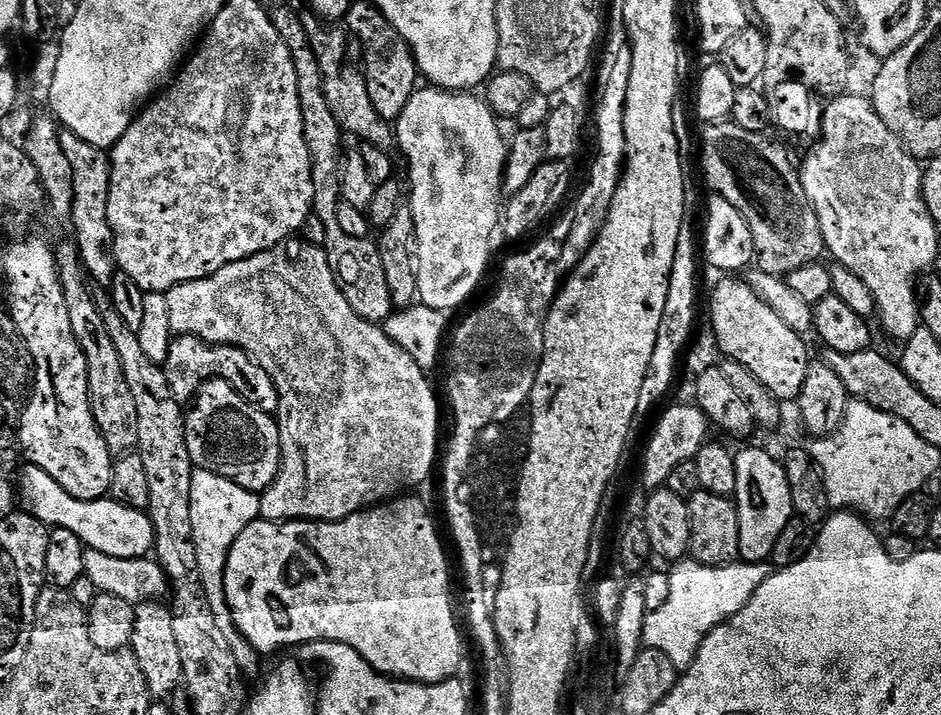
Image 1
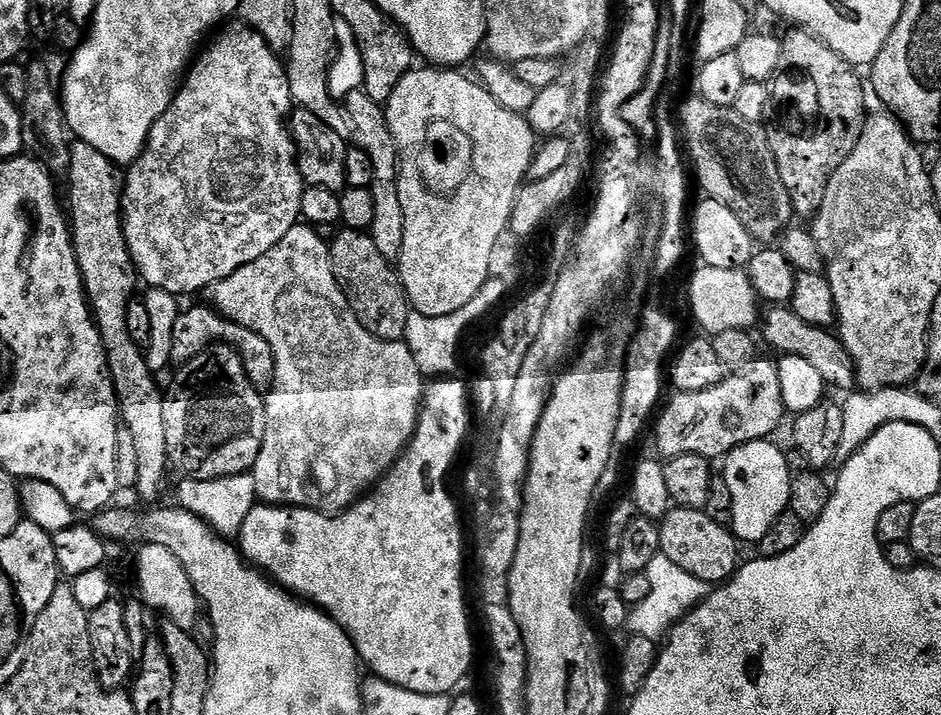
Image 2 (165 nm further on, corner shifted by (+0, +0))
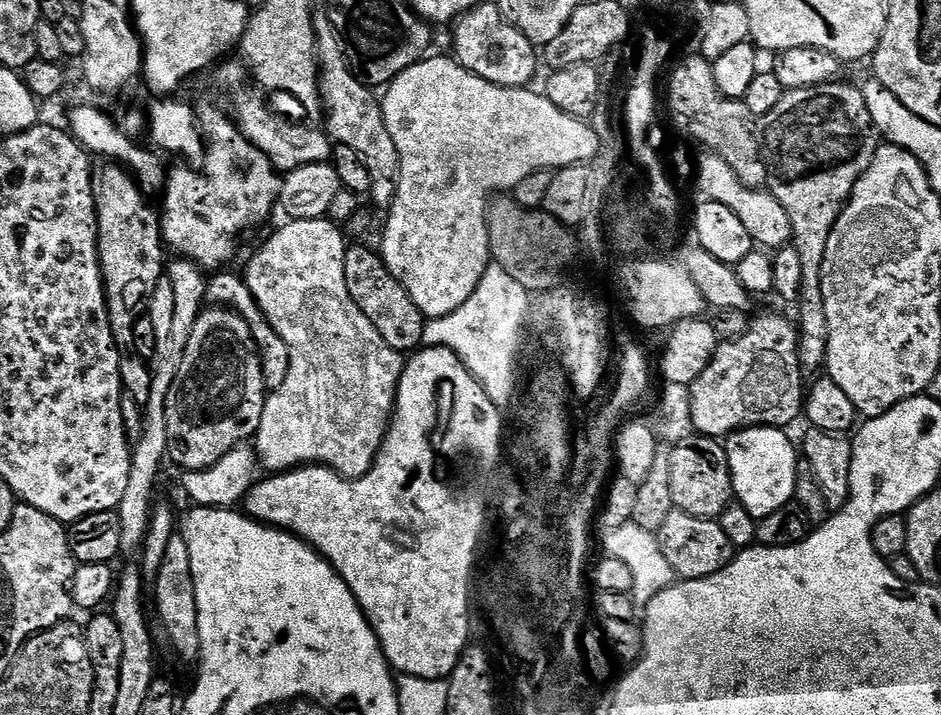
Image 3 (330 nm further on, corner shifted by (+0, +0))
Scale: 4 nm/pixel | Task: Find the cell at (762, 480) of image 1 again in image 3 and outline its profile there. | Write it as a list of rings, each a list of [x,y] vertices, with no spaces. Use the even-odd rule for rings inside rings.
[[[742,428],[727,437],[724,453],[728,455],[728,465],[732,475],[732,491],[735,499],[757,521],[782,510],[793,503],[796,495],[798,448],[792,445],[787,431],[778,428]]]

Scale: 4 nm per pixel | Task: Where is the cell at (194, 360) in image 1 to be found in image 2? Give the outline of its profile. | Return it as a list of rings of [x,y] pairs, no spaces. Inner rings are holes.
[[[207,303],[204,304],[198,305],[197,308],[185,307],[180,313],[178,322],[174,322],[174,338],[170,342],[172,364],[179,366],[186,363],[210,344],[229,344],[242,358],[246,366],[246,374],[253,386],[262,394],[267,393],[276,380],[274,350],[270,350],[270,342],[266,342],[262,334],[254,334],[254,330],[246,330],[246,326],[238,326],[238,322],[227,320],[215,308]]]

